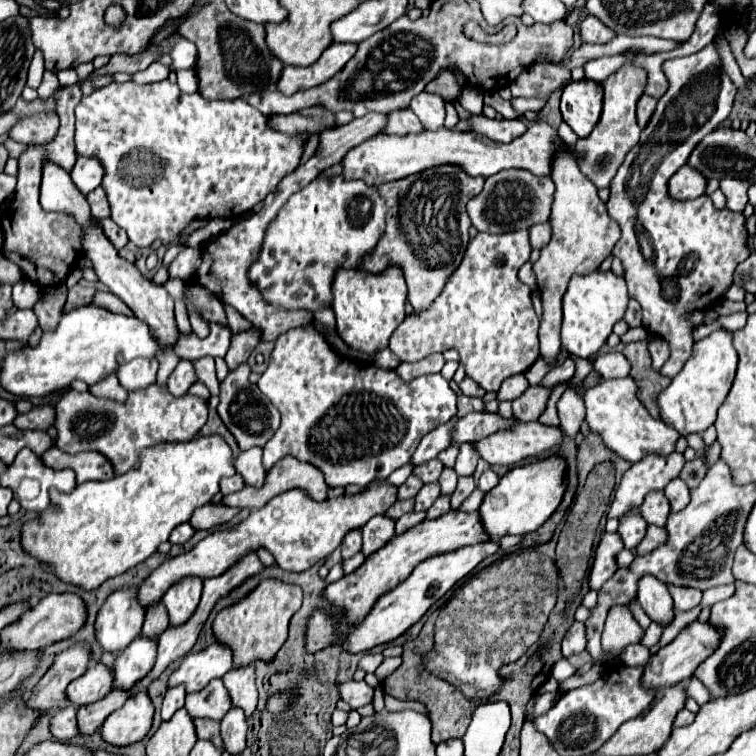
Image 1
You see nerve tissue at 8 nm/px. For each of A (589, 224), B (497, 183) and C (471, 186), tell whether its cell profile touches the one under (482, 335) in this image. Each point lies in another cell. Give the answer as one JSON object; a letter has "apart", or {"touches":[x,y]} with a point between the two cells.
{"A":{"touches":[538,338]},"B":{"touches":[502,233]},"C":{"touches":[446,280]}}

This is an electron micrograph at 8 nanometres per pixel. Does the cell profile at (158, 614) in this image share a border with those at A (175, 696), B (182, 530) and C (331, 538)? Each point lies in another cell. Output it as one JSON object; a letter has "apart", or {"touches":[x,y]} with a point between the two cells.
{"A":"apart","B":"apart","C":{"touches":[154,604]}}

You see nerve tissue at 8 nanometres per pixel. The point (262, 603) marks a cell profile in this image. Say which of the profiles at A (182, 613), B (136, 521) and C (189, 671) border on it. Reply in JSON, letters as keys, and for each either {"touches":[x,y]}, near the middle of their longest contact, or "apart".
{"A":"apart","B":"apart","C":{"touches":[230,649]}}

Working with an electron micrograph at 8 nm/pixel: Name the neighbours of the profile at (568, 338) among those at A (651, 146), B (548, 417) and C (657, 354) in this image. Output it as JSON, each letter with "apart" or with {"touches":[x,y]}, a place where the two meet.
{"A":{"touches":[627,286]},"B":"apart","C":"apart"}

